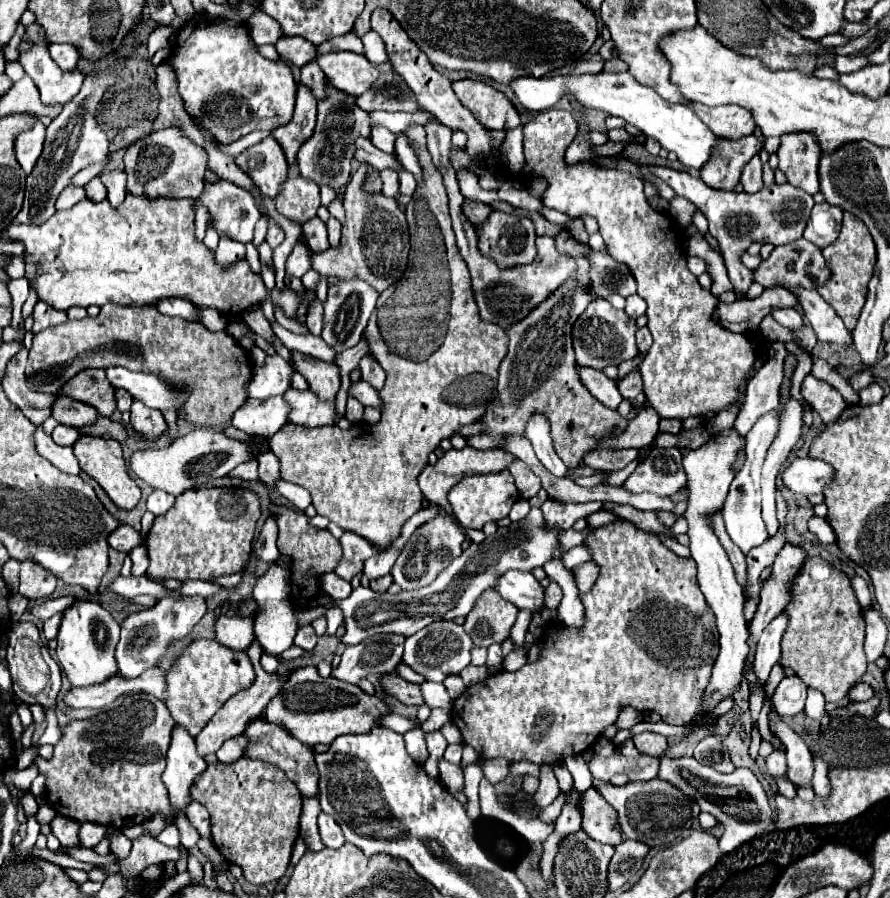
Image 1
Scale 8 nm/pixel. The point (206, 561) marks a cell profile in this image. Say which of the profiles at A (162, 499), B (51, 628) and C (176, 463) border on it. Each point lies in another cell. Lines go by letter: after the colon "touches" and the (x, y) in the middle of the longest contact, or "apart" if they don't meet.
A: touches (169, 509)
B: apart
C: touches (189, 489)

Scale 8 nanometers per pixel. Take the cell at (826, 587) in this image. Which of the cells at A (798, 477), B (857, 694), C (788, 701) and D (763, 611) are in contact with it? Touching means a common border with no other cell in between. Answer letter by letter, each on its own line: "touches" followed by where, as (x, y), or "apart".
A: apart
B: touches (851, 686)
C: touches (801, 680)
D: touches (793, 583)

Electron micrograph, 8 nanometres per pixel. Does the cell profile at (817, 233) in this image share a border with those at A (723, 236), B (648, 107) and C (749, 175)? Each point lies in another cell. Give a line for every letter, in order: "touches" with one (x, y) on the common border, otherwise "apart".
A: touches (807, 220)
B: apart
C: apart

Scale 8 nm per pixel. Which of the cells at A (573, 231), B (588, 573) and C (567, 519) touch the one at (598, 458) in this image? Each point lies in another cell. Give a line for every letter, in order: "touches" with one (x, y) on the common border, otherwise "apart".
A: touches (587, 453)
B: apart
C: apart

